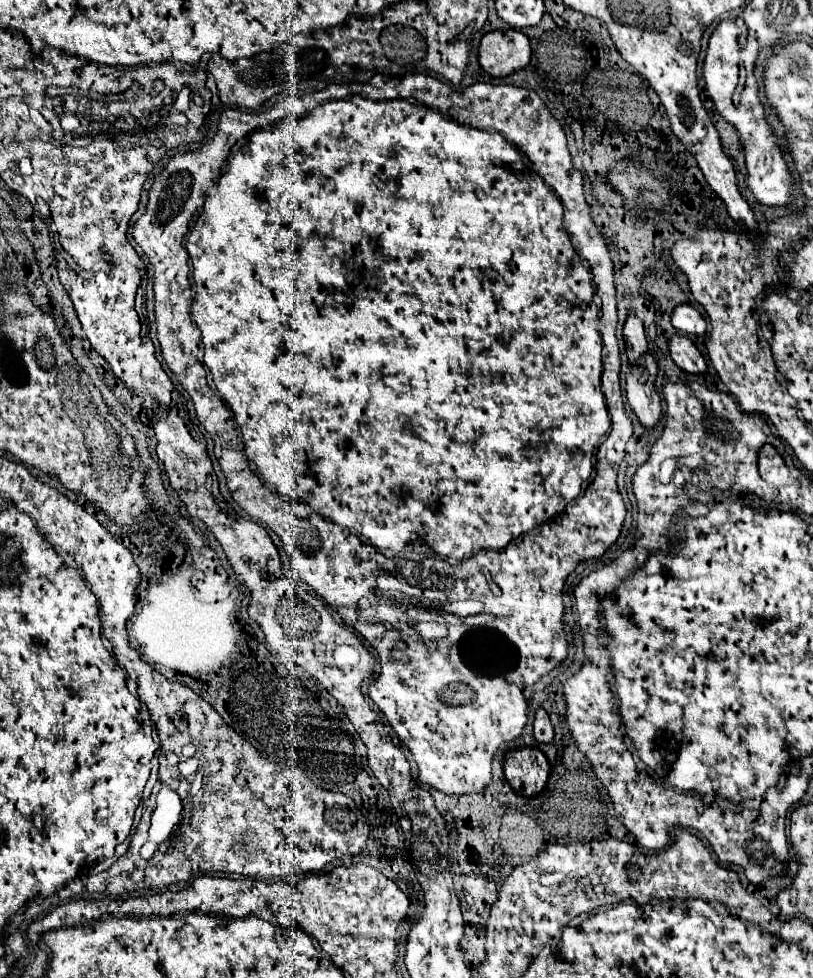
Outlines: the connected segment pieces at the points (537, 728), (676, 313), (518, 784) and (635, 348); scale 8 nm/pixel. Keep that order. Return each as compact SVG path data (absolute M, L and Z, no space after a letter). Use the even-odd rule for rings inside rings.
M540 707L540 709L536 709L536 717L534 717L534 739L538 743L548 743L548 741L552 741L552 737L554 737L554 729L550 725L548 713Z
M688 303L674 307L670 321L672 321L674 329L678 329L680 333L686 333L686 335L704 335L706 333L704 317Z
M538 747L512 749L504 757L504 777L518 795L538 795L550 777L550 763ZM514 759L532 759L514 763Z
M628 315L626 323L624 323L624 343L626 343L626 353L630 363L636 363L638 355L648 353L648 343L644 337L644 327L642 321L636 315Z

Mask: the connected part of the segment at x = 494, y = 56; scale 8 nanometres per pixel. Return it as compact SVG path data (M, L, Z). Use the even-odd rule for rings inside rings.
M496 29L482 37L478 49L480 67L492 77L506 77L530 63L530 41L522 31Z

